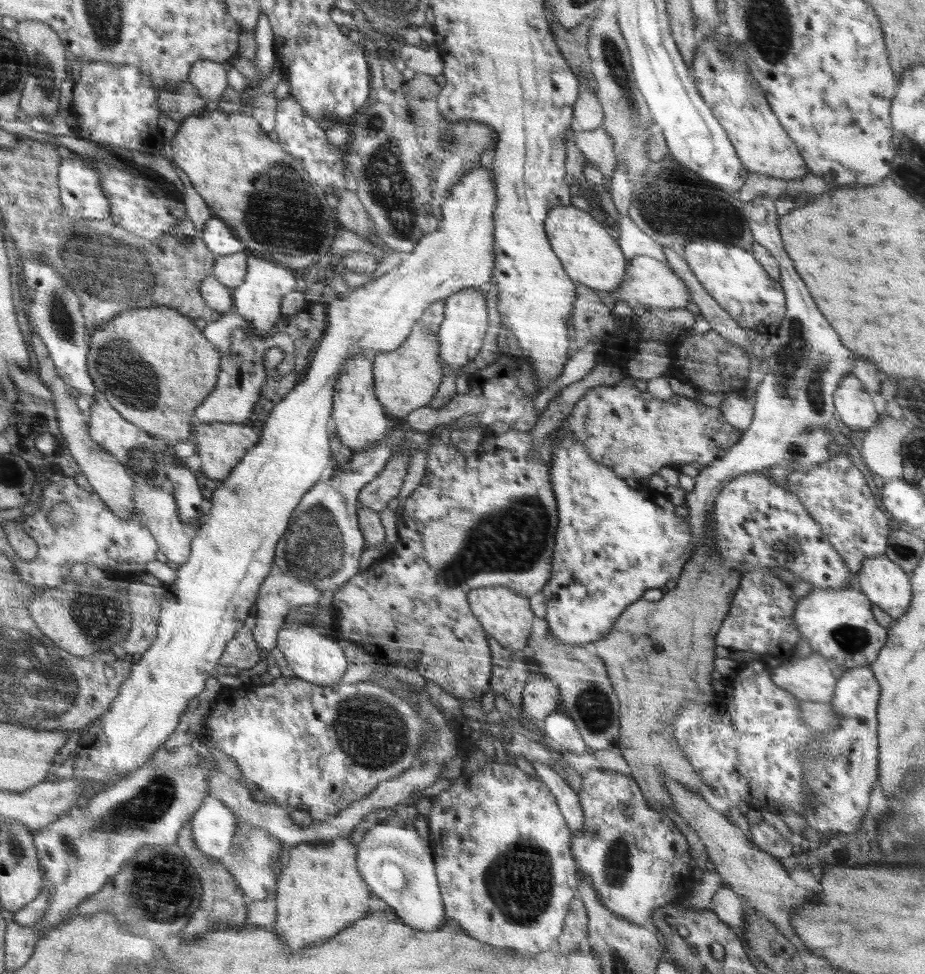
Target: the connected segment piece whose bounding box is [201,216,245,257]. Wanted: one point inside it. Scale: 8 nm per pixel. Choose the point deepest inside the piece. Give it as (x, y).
(216, 234)

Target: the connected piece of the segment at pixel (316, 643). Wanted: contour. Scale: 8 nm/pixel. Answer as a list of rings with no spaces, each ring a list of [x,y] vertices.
[[[280,626],[276,647],[284,654],[288,666],[292,668],[296,677],[318,686],[334,685],[341,680],[344,672],[347,672],[348,660],[344,658],[340,644],[328,636],[318,634],[312,628],[306,630],[306,628],[282,628]]]

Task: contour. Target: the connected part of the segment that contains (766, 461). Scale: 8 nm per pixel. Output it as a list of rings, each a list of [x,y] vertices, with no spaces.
[[[756,197],[743,205],[743,213],[747,218],[753,242],[765,246],[780,264],[780,272],[782,272],[780,284],[785,292],[788,290],[786,292],[787,312],[777,332],[770,337],[768,342],[766,351],[768,369],[765,372],[764,380],[756,388],[752,424],[743,432],[738,444],[728,450],[726,456],[711,462],[710,465],[706,465],[699,471],[698,475],[695,476],[696,486],[694,490],[686,494],[684,506],[688,508],[688,515],[685,518],[690,522],[692,535],[694,535],[692,538],[694,552],[703,538],[707,511],[713,506],[715,499],[719,497],[720,490],[730,484],[736,476],[744,473],[760,473],[762,470],[776,467],[786,469],[787,473],[794,470],[808,470],[820,462],[828,462],[837,455],[835,451],[828,449],[828,446],[835,443],[828,424],[830,424],[830,418],[834,414],[834,396],[844,378],[848,374],[852,374],[855,368],[854,352],[844,348],[838,334],[830,328],[826,318],[820,314],[820,310],[816,308],[814,300],[810,298],[810,292],[806,290],[804,282],[800,280],[800,276],[792,268],[792,260],[786,256],[786,252],[782,248],[775,200],[770,197]]]

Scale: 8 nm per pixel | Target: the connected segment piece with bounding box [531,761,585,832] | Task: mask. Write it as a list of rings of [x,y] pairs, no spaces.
[[[538,761],[531,763],[537,777],[546,783],[558,799],[559,809],[567,821],[568,828],[571,828],[572,832],[582,831],[585,822],[578,793],[552,767]]]

